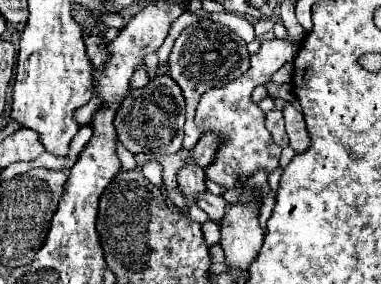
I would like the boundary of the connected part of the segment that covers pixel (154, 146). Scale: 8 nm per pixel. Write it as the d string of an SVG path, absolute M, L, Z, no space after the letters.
M158 76L140 90L132 90L116 112L118 140L132 154L176 154L184 138L184 96L170 76Z

